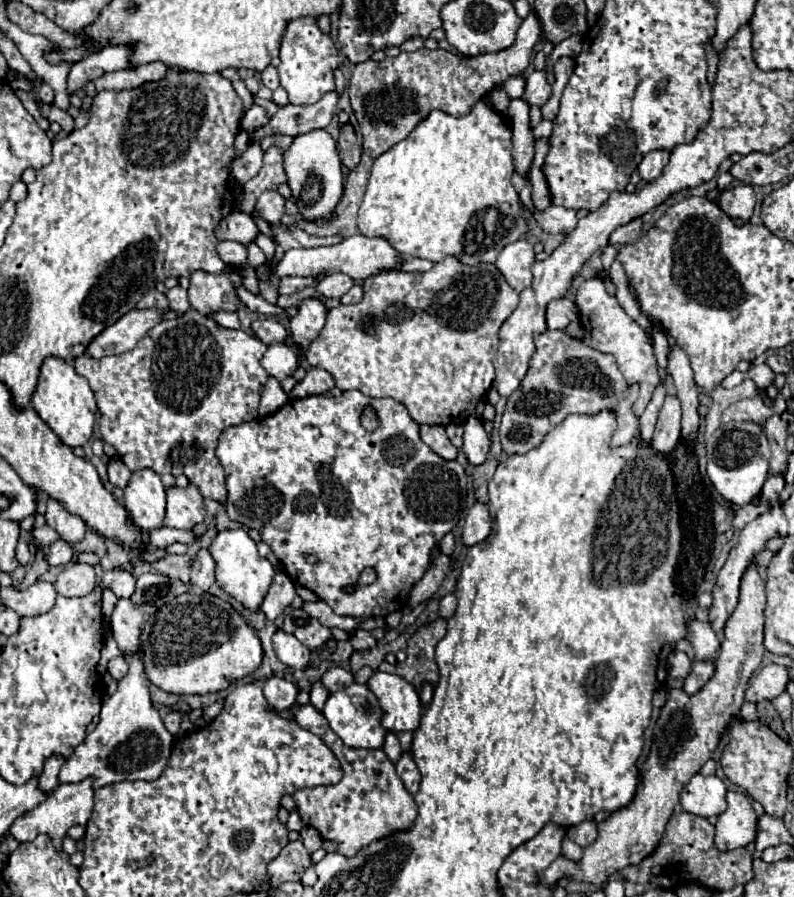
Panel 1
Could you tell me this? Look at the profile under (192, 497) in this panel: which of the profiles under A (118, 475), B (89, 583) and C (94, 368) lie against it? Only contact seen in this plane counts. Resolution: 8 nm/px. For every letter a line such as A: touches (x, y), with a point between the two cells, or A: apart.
A: apart
B: apart
C: touches (198, 489)

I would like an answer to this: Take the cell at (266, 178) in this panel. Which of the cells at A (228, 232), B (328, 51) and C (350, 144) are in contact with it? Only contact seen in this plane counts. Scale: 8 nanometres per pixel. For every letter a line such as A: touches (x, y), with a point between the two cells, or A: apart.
A: touches (243, 211)
B: apart
C: apart

